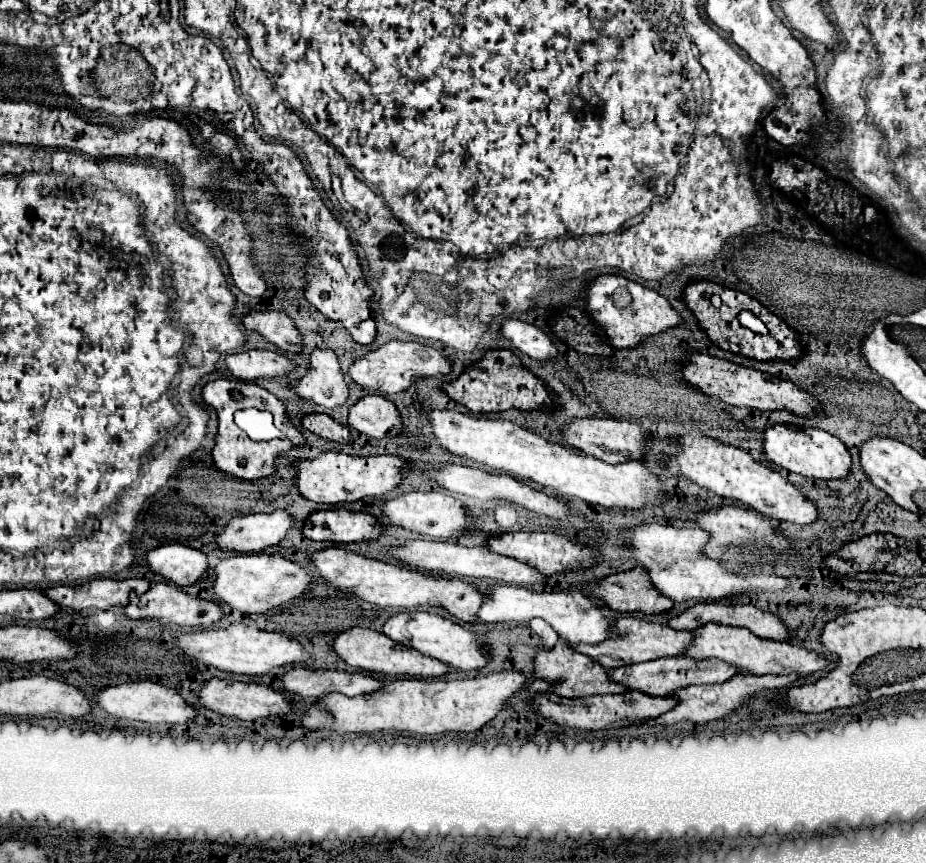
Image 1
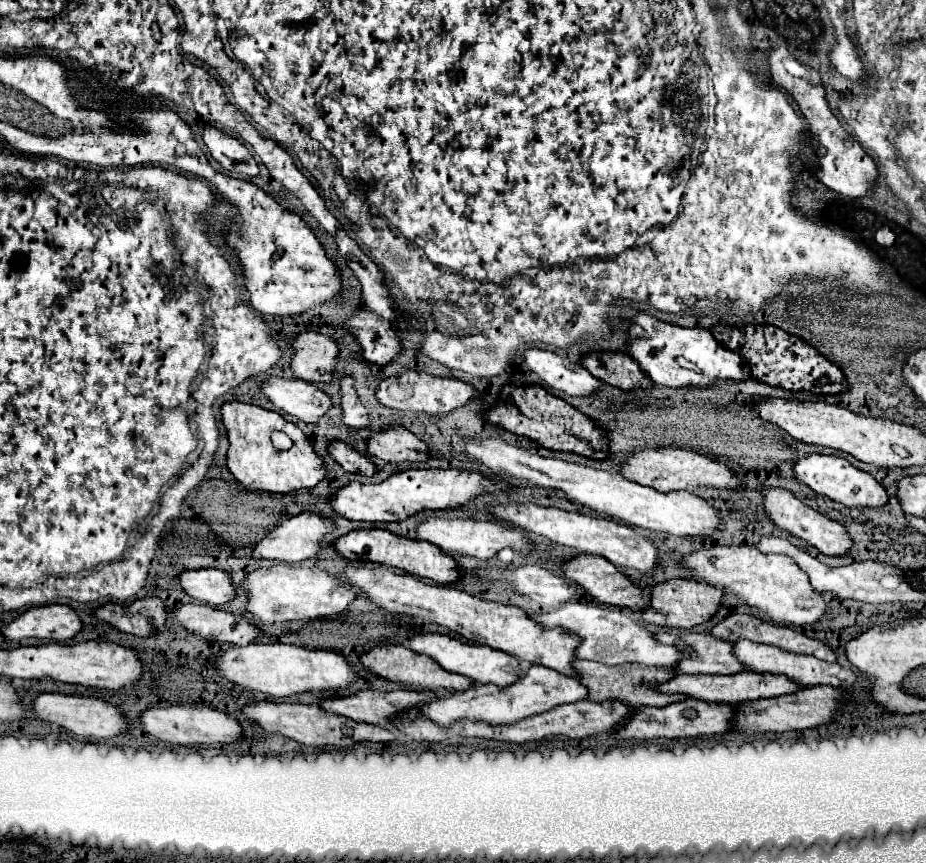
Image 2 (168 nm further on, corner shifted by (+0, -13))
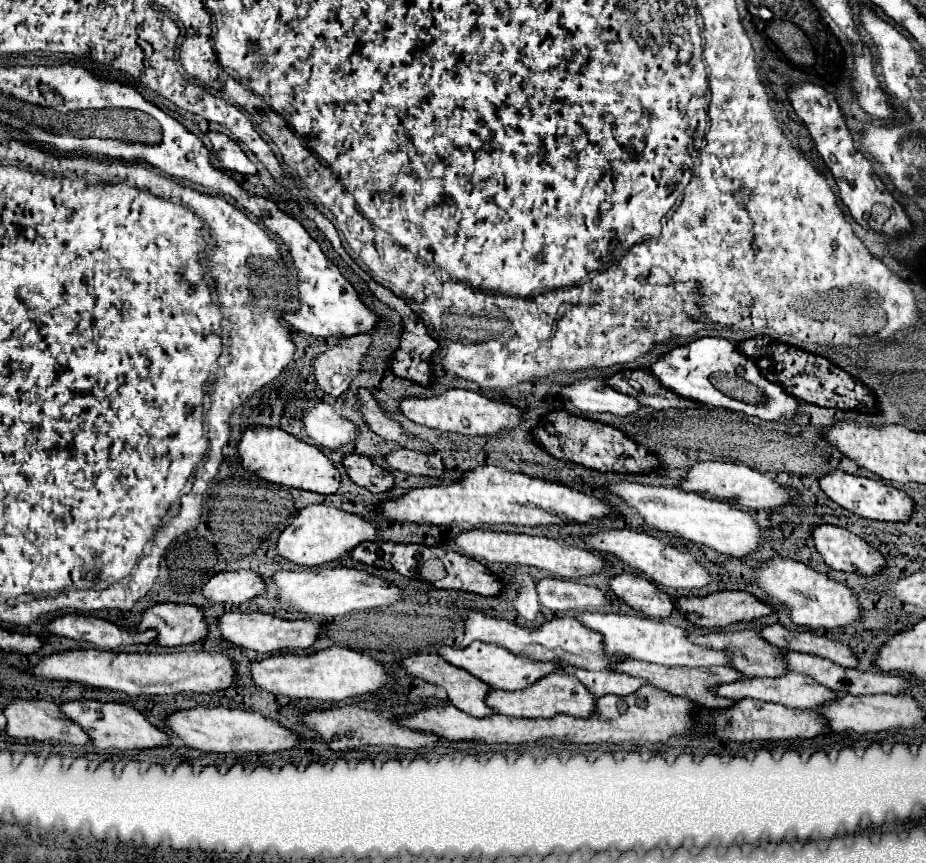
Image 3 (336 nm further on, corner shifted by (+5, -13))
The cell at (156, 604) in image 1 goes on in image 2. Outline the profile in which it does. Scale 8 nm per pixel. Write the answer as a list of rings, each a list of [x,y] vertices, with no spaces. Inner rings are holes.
[[[183,604],[171,610],[171,618],[179,622],[187,632],[197,634],[205,640],[229,642],[237,646],[245,646],[259,636],[259,628],[247,622],[243,616],[235,616],[231,612],[197,606],[197,604]]]

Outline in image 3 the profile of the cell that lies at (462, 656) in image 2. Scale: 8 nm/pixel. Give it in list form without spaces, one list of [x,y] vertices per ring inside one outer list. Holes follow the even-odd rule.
[[[472,642],[464,650],[444,646],[440,648],[440,656],[444,656],[446,662],[452,662],[454,666],[468,670],[470,674],[474,674],[476,678],[480,678],[482,682],[488,682],[488,686],[498,690],[524,690],[548,674],[562,672],[560,662],[536,662],[530,658],[522,658],[520,654],[512,654],[510,650],[498,644],[486,644],[486,642]]]

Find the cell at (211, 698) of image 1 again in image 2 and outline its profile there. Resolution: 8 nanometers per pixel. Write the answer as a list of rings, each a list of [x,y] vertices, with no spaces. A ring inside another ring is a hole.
[[[255,702],[245,704],[241,712],[261,730],[271,734],[287,736],[295,742],[309,744],[309,746],[353,746],[359,742],[385,742],[389,740],[389,734],[383,728],[377,728],[373,724],[361,724],[345,716],[337,716],[331,712],[321,710],[317,704],[277,704],[277,702]]]

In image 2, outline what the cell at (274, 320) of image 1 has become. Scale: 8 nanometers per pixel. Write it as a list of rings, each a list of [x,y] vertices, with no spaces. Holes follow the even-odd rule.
[[[301,332],[293,338],[291,370],[307,382],[329,382],[335,368],[337,344],[319,332]]]

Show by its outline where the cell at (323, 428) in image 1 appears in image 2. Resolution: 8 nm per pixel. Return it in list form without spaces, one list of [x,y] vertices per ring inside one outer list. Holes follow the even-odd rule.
[[[335,440],[335,442],[329,442],[327,450],[347,472],[357,472],[357,474],[363,474],[363,476],[373,476],[375,474],[373,462],[367,456],[359,454],[349,444]]]

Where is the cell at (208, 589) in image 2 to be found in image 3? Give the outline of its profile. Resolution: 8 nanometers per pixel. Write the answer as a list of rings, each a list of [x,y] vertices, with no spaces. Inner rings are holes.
[[[220,572],[204,586],[204,596],[218,604],[242,604],[260,596],[266,590],[266,582],[258,572]]]

